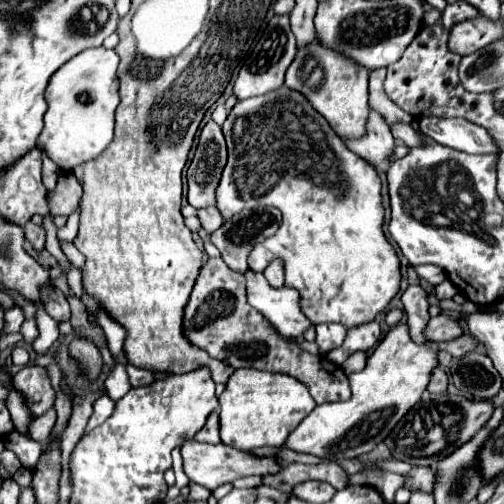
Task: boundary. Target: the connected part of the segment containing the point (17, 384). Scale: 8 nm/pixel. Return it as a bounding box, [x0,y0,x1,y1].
[11,365,55,417]

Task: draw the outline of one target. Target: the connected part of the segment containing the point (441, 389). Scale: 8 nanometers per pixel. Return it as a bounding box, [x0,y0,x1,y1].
[427,367,447,393]

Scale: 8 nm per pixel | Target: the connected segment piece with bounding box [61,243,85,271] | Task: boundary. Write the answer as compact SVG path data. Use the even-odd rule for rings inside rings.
M61 243L61 247L63 247L63 251L65 251L65 255L71 259L71 263L79 269L79 271L83 271L83 265L85 265L85 257L75 249L75 247L71 247L71 243Z

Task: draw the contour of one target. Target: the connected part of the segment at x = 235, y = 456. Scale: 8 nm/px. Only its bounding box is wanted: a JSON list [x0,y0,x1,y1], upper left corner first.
[181,439,279,491]

